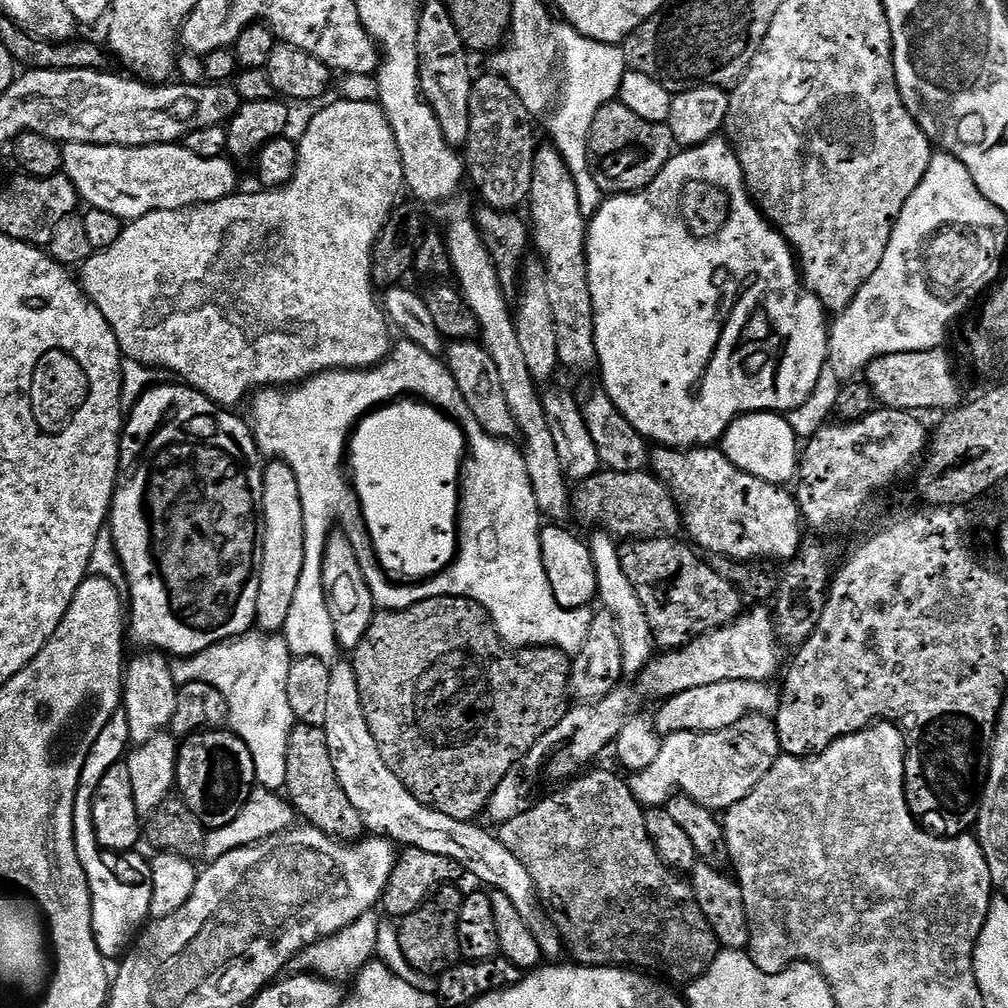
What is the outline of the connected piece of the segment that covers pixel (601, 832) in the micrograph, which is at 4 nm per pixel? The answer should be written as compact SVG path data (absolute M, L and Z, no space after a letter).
M588 771L577 775L575 779L568 782L573 782L573 784L565 783L563 785L565 788L561 792L537 799L532 808L526 810L525 813L501 823L498 835L502 846L506 846L506 850L510 850L510 854L514 854L514 858L518 858L518 862L522 862L522 866L526 866L526 870L530 870L530 878L534 878L537 893L542 897L543 903L552 917L552 923L560 932L570 956L572 952L571 959L575 963L581 966L619 966L643 970L648 974L659 974L665 981L677 980L681 986L687 986L693 980L697 980L712 965L714 958L722 951L721 944L716 939L710 922L706 920L706 915L702 914L702 909L698 906L691 883L681 873L673 872L671 868L668 868L666 862L662 862L658 850L654 850L654 842L650 842L650 834L646 834L645 809L633 794L631 783L625 777L623 780L622 777L615 776L612 772L586 772Z

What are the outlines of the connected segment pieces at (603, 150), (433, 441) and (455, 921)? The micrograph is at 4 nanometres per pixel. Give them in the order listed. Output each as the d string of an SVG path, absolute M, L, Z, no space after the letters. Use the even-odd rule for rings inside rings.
M619 102L603 104L598 114L594 114L594 126L590 126L588 139L588 157L594 178L605 194L641 192L654 182L673 155L674 141L667 124L646 122L646 118L638 118L630 106Z
M402 390L396 394L396 398L398 398L396 408L392 408L392 412L388 412L390 398L382 398L382 400L376 400L374 404L370 404L370 408L368 408L370 414L362 426L360 440L348 442L348 449L342 456L344 460L356 459L356 472L360 472L360 476L356 476L356 480L360 480L360 496L364 496L364 508L368 508L368 525L372 528L370 534L374 538L374 544L380 544L380 556L384 556L384 564L388 564L388 572L392 572L392 576L396 576L396 580L400 580L400 584L408 584L408 588L404 588L404 590L416 590L416 588L426 588L428 584L440 580L448 573L450 566L454 566L462 558L460 540L456 540L456 536L463 536L462 532L456 532L456 460L460 460L460 432L456 432L456 428L452 428L452 424L448 424L448 412L454 412L454 410L448 410L444 404L436 402L434 398L430 398L418 390ZM372 468L376 468L376 472L380 472L380 476L372 476Z
M444 884L437 888L428 899L414 910L414 914L403 917L399 921L400 933L396 940L400 943L400 952L404 960L420 972L421 977L439 977L441 972L446 971L461 959L459 950L459 916L462 914L462 906L465 893L459 892L456 884Z

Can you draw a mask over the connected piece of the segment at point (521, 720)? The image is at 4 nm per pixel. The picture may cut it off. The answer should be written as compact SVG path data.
M435 596L412 604L409 608L377 611L376 617L370 622L370 630L366 630L362 642L354 649L351 656L350 663L356 671L358 690L362 694L362 710L366 714L370 734L374 734L374 742L378 742L386 766L390 766L390 770L398 774L398 778L418 802L436 812L450 814L450 818L475 821L476 815L485 811L491 796L498 790L502 778L510 774L515 764L523 764L526 754L530 754L536 743L547 732L554 730L558 722L562 722L570 707L572 660L569 653L565 649L551 646L533 646L519 650L507 647L496 632L496 626L485 608L465 596Z

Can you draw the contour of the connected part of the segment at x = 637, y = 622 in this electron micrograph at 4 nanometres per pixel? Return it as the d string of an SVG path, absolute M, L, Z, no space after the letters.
M603 530L593 531L591 536L590 547L594 558L594 570L596 571L598 600L599 603L604 603L601 604L603 611L608 612L616 620L622 642L622 654L624 655L624 676L636 678L653 660L654 651L652 652L652 648L657 647L656 638L652 634L648 615L638 598L636 587L626 576L626 570L622 568L622 558L617 541Z

